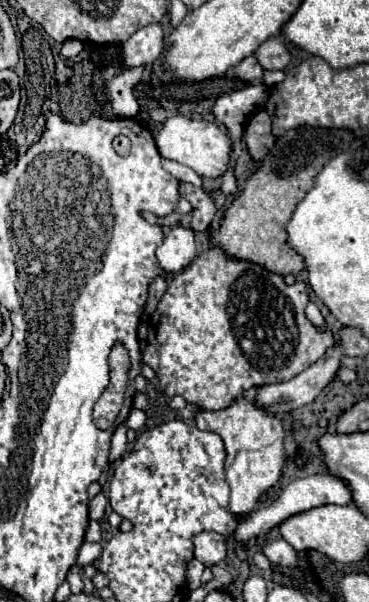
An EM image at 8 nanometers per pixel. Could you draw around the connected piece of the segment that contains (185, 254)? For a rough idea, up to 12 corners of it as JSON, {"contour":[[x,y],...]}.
{"contour":[[173,226],[157,248],[159,268],[183,270],[195,258],[191,228]]}

